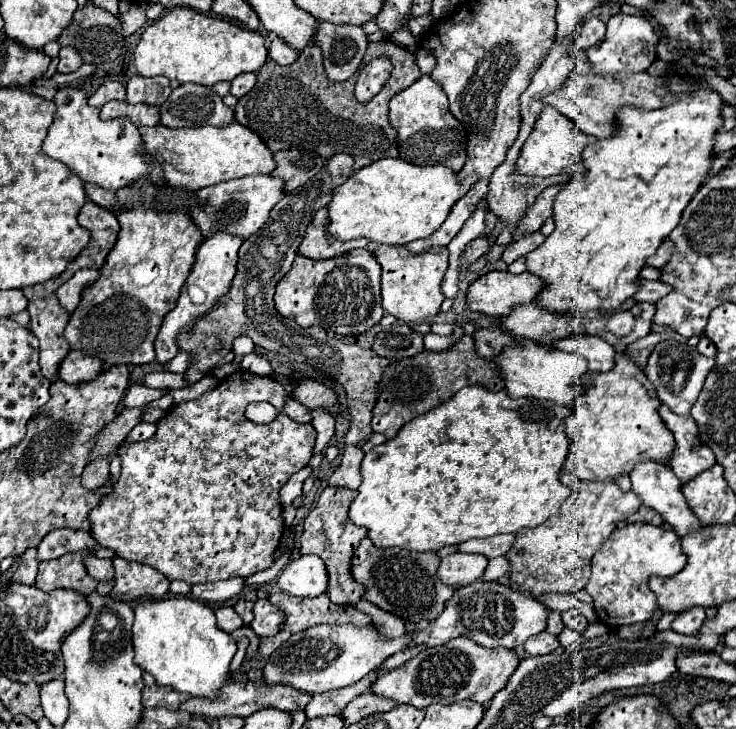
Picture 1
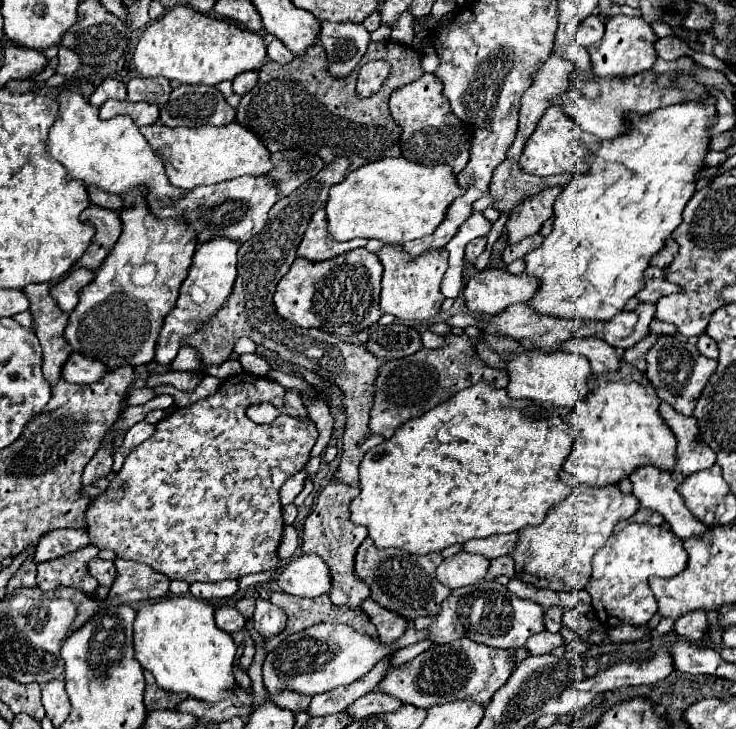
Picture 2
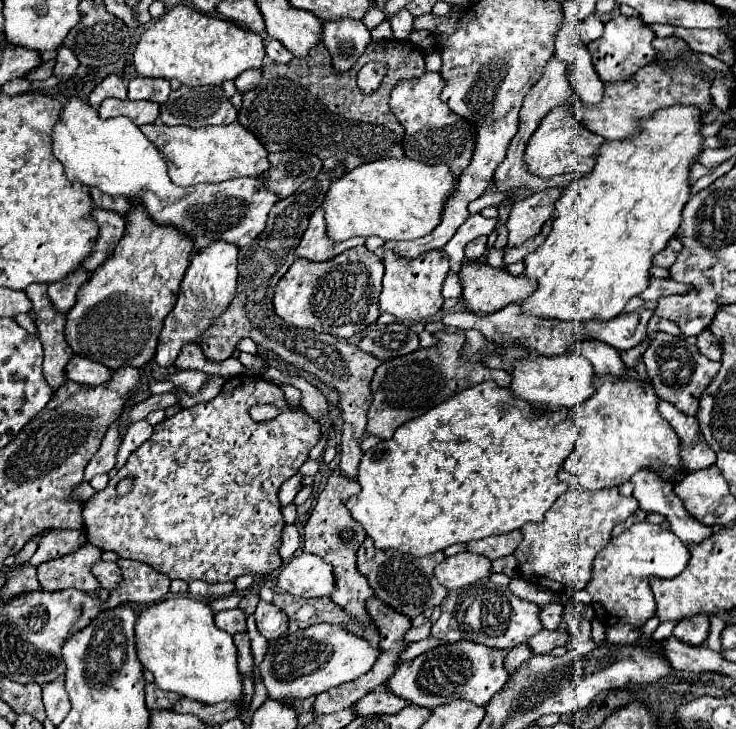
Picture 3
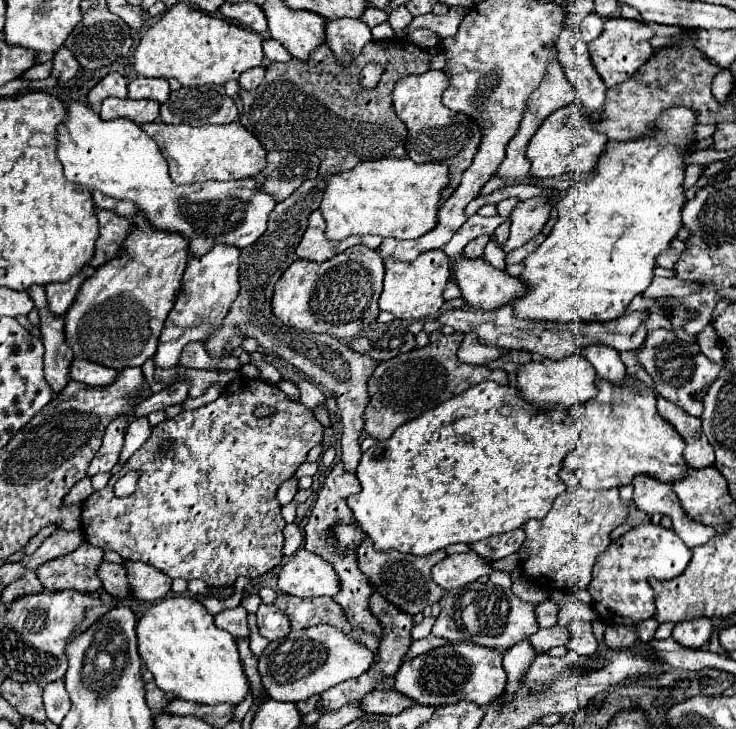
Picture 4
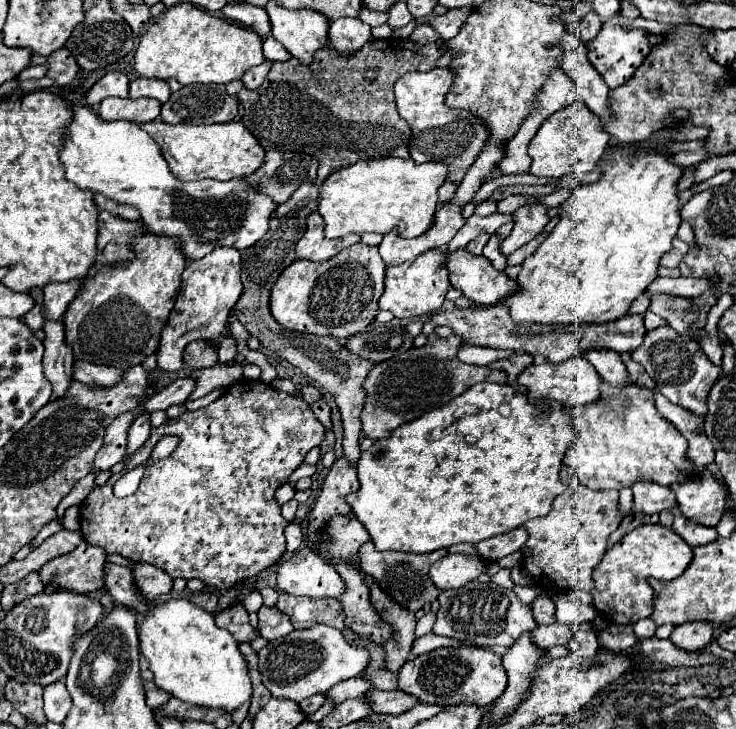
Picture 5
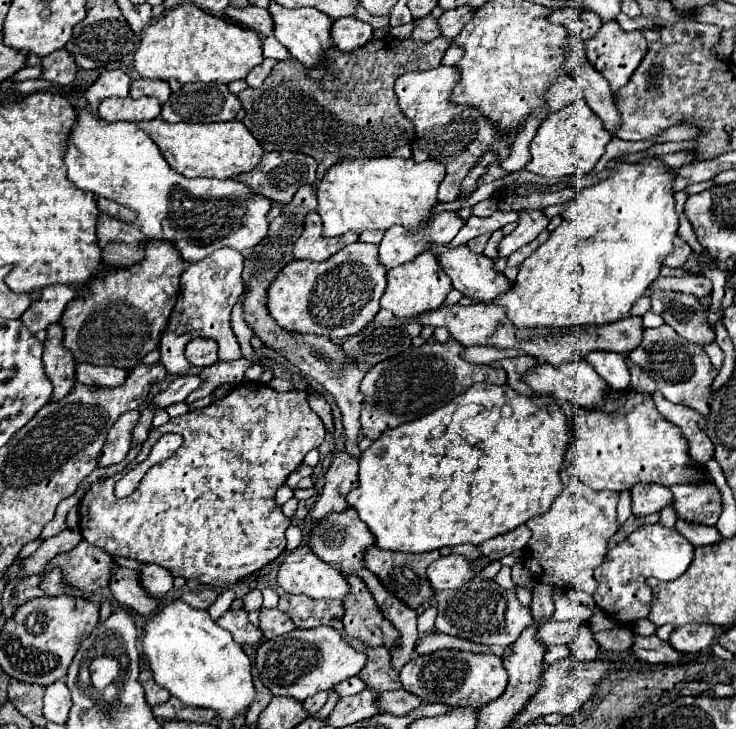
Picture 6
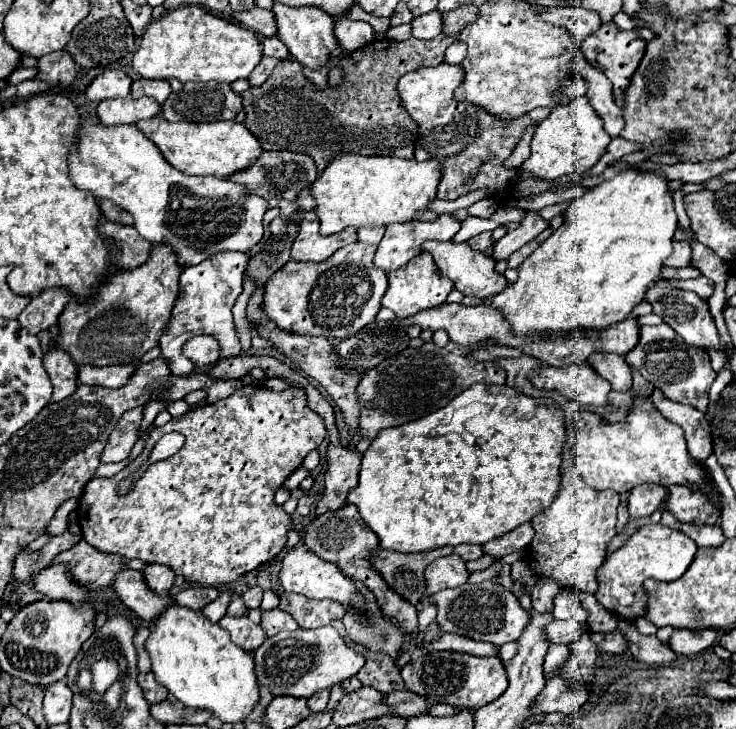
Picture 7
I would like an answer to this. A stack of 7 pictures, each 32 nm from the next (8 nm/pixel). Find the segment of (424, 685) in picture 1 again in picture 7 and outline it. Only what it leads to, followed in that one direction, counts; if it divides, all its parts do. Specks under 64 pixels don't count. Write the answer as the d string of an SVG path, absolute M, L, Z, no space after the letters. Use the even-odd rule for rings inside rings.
M428 652L414 660L410 660L402 670L402 680L410 692L416 692L418 696L426 698L430 704L442 702L456 706L460 710L478 710L492 700L496 700L500 694L504 694L508 686L506 670L502 666L502 660L498 656L472 656L462 652Z

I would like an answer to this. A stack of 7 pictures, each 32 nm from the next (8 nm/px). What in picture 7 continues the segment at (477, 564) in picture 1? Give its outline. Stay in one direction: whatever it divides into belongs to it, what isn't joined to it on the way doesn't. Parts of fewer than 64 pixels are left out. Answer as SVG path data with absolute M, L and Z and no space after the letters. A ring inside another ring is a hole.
M450 554L444 558L436 558L424 572L428 584L428 596L444 588L458 588L468 582L468 568L466 560L458 554Z

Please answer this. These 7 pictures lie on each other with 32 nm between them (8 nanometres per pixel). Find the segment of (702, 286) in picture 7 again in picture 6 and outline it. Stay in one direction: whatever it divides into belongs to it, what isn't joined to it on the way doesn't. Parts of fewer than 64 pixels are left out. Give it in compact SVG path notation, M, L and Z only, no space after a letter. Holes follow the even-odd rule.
M684 276L684 278L656 278L650 290L674 290L674 292L684 292L692 296L706 296L710 294L710 280L706 276Z

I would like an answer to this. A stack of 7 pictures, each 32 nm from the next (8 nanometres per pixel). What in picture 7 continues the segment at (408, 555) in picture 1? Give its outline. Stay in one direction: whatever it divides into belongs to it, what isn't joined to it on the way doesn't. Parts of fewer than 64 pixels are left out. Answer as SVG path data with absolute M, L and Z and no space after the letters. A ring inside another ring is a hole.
M452 546L436 548L432 552L422 554L400 554L378 550L370 558L370 566L384 578L388 588L398 592L412 606L416 606L426 596L426 580L424 580L426 566L432 560L452 552L454 552Z

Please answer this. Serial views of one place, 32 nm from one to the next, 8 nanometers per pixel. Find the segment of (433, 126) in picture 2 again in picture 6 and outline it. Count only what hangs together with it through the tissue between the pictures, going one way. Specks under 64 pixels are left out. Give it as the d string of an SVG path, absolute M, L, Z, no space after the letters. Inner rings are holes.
M438 66L426 72L406 72L394 84L402 114L414 124L416 136L412 142L412 158L416 162L436 160L446 166L446 178L438 188L440 202L452 202L458 198L460 184L464 176L472 170L472 164L476 164L476 158L480 158L488 148L496 148L500 160L504 160L504 156L508 156L508 144L512 142L512 136L500 136L496 128L492 128L492 124L488 124L488 120L480 116L480 112L448 104L448 96L458 78L460 76L456 74L454 66Z

